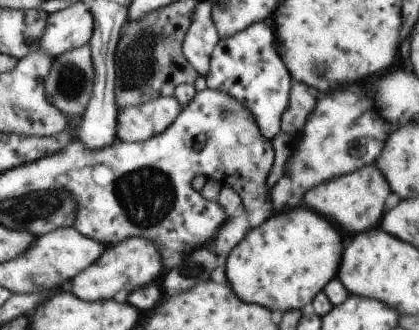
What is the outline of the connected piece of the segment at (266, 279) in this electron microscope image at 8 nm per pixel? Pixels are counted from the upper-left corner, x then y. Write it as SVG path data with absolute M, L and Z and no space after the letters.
M291 209L287 213L277 213L269 217L263 225L251 229L245 239L229 253L227 259L227 277L231 281L233 291L247 303L259 303L267 309L275 311L302 311L312 303L315 295L325 287L325 283L336 275L339 257L341 257L341 235L333 223L311 209Z

